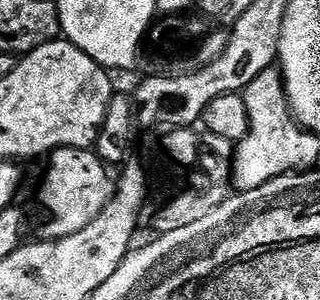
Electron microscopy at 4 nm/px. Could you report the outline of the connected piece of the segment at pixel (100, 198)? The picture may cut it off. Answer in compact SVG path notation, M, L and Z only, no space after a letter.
M55 149L52 153L48 154L47 162L48 161L49 170L46 171L45 182L43 182L41 185L41 205L47 212L50 213L51 216L53 216L53 218L51 218L50 221L42 227L40 236L46 241L58 241L59 239L63 239L65 237L68 239L73 239L73 236L75 236L76 233L83 232L93 220L98 220L98 218L102 216L104 208L107 207L109 201L113 198L113 194L115 192L115 181L113 177L112 179L109 178L109 172L111 172L110 166L102 161L93 149Z

